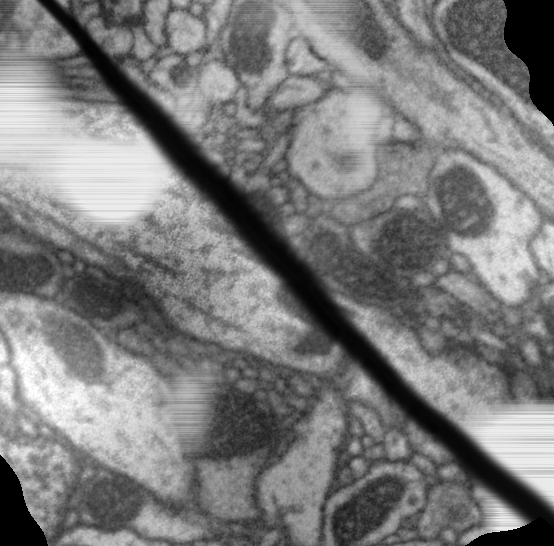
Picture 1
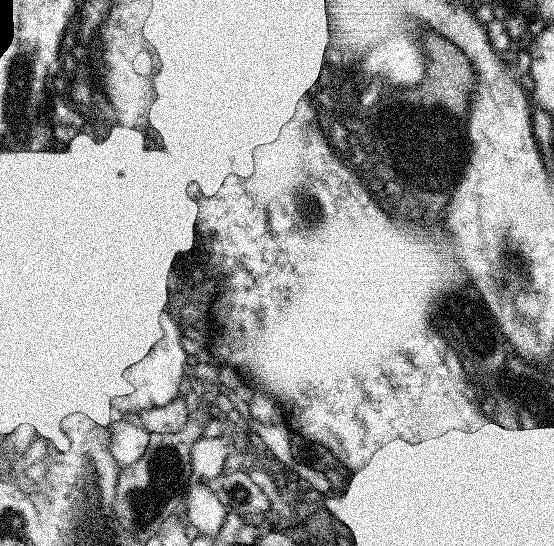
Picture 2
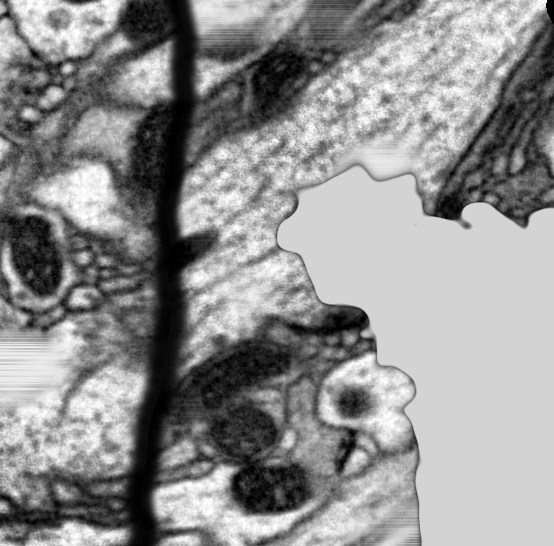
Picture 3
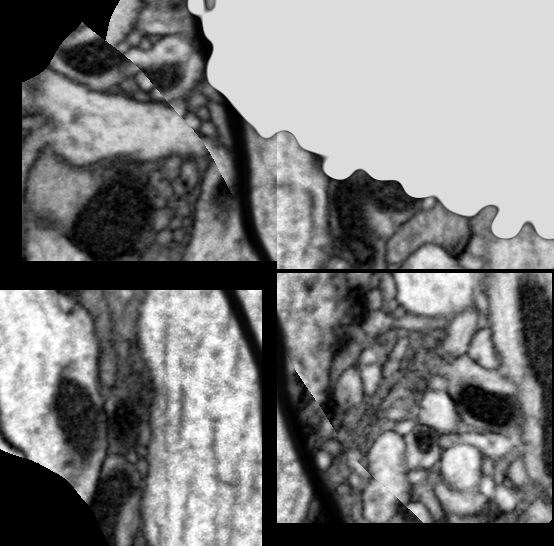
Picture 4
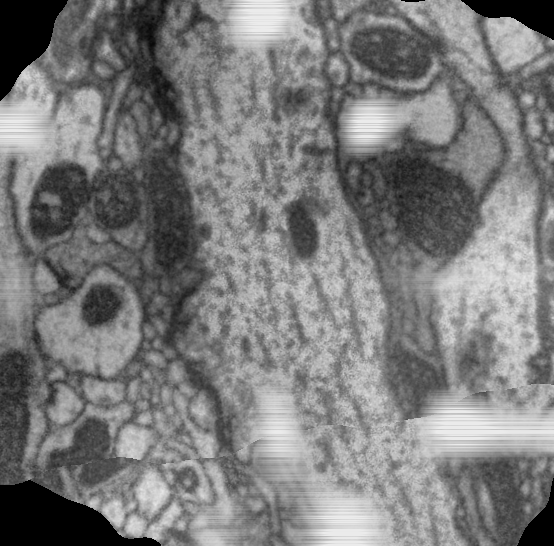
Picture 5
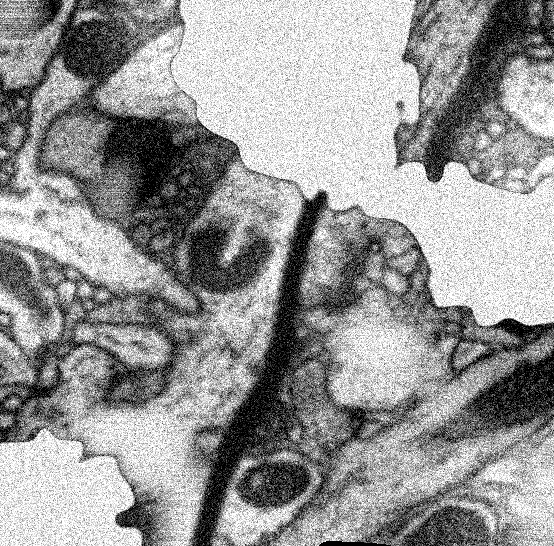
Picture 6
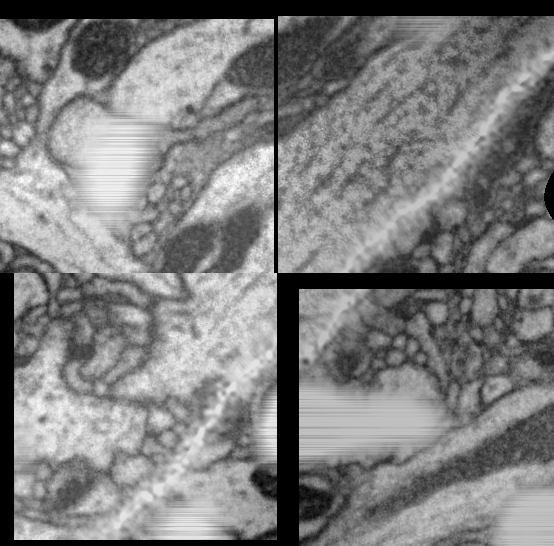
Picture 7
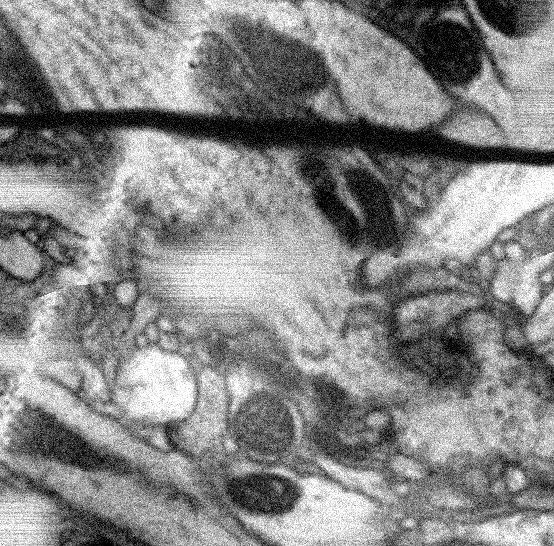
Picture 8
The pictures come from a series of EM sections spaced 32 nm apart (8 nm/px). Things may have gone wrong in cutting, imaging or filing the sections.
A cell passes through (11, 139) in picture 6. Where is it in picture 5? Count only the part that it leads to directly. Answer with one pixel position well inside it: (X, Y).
(533, 127)

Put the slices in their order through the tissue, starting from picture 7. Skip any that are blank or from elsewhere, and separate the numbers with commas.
7, 8, 6, 4, 1, 3, 5, 2

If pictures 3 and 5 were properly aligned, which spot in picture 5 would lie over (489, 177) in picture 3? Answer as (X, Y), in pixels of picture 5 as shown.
(279, 515)

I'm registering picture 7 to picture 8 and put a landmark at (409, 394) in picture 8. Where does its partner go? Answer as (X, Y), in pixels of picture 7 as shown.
(131, 395)

